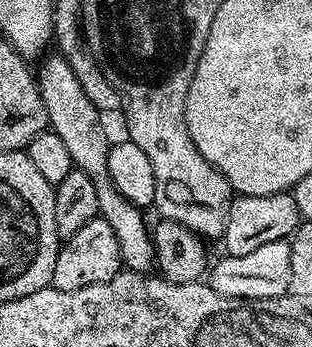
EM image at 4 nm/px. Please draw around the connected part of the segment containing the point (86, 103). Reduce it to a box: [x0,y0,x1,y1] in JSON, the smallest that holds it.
[36,55,155,273]

